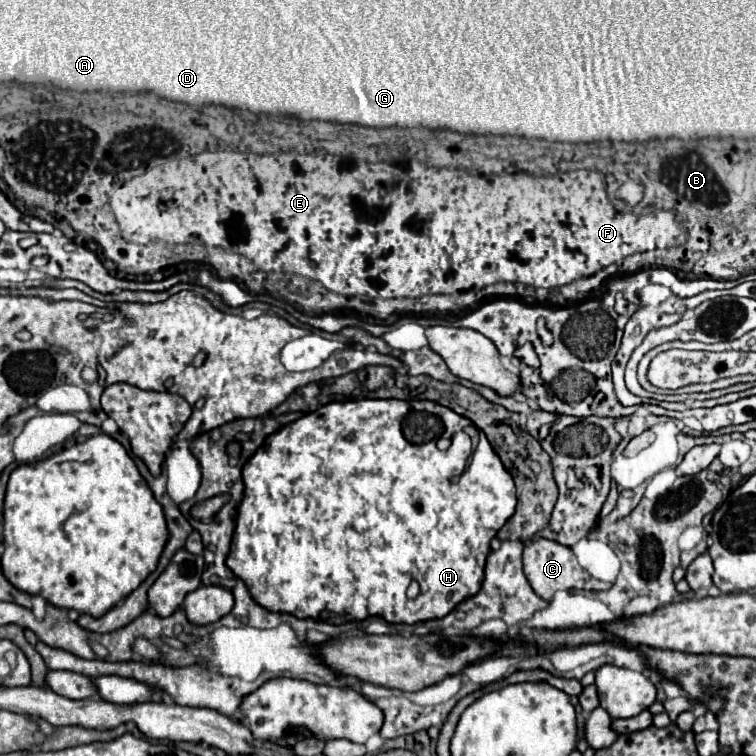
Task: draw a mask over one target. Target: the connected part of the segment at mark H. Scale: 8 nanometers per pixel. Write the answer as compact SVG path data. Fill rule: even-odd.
M356 400L356 402L330 402L316 412L310 412L296 422L280 428L256 450L256 454L244 464L244 498L238 508L236 530L232 538L232 548L226 560L226 566L248 586L252 598L272 610L286 612L296 618L312 618L328 624L344 622L362 622L370 616L380 616L388 624L418 624L434 618L444 618L450 614L462 600L474 596L480 590L484 578L484 564L490 552L490 540L506 524L506 520L516 512L516 488L512 476L502 466L498 454L492 450L484 432L476 428L468 418L458 416L446 406L428 400ZM448 438L452 444L448 450L438 450L436 440ZM322 578L320 592L310 598L310 580ZM416 580L420 584L420 594L410 600L406 598L408 584Z

